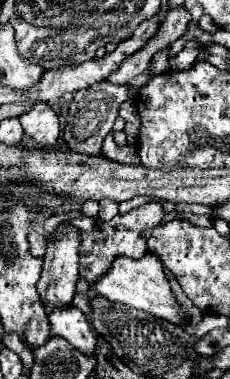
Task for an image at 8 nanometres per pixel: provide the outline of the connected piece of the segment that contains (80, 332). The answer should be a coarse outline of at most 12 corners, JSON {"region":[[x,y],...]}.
{"region":[[81,309],[53,311],[51,335],[65,337],[87,357],[99,341]]}

